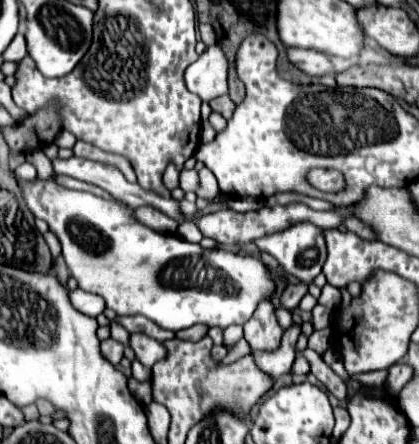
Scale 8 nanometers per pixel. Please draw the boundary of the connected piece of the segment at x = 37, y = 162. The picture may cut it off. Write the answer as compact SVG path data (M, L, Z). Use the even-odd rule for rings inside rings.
M35 150L35 152L27 152L27 162L31 162L37 168L37 180L51 180L54 175L51 160L43 154L43 150Z

